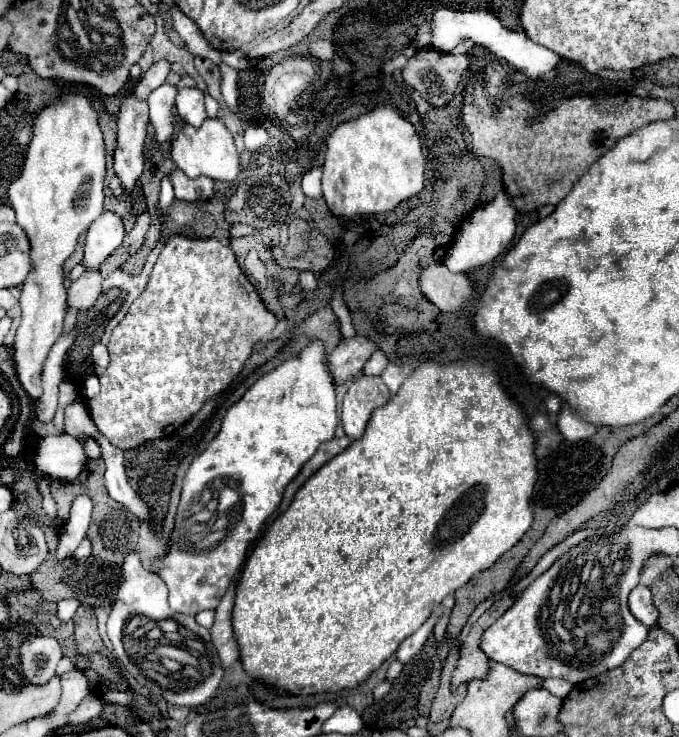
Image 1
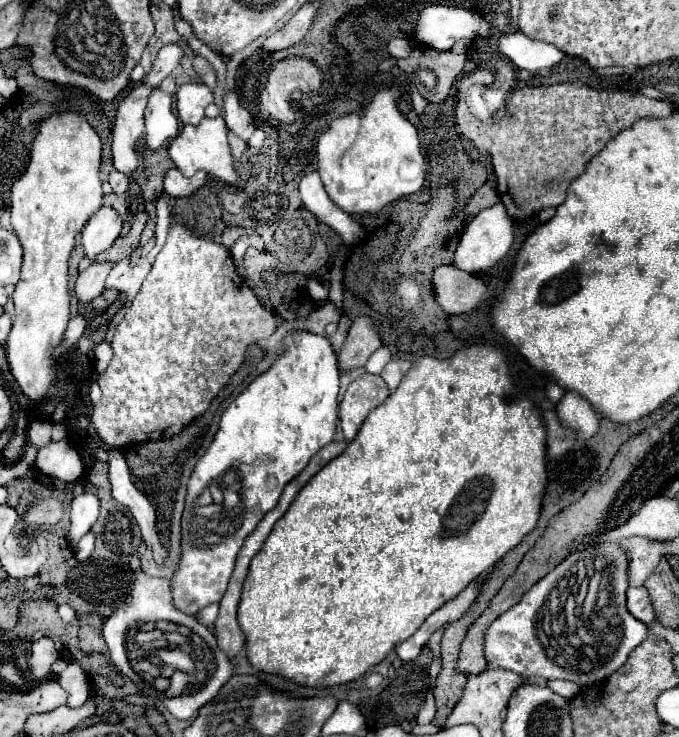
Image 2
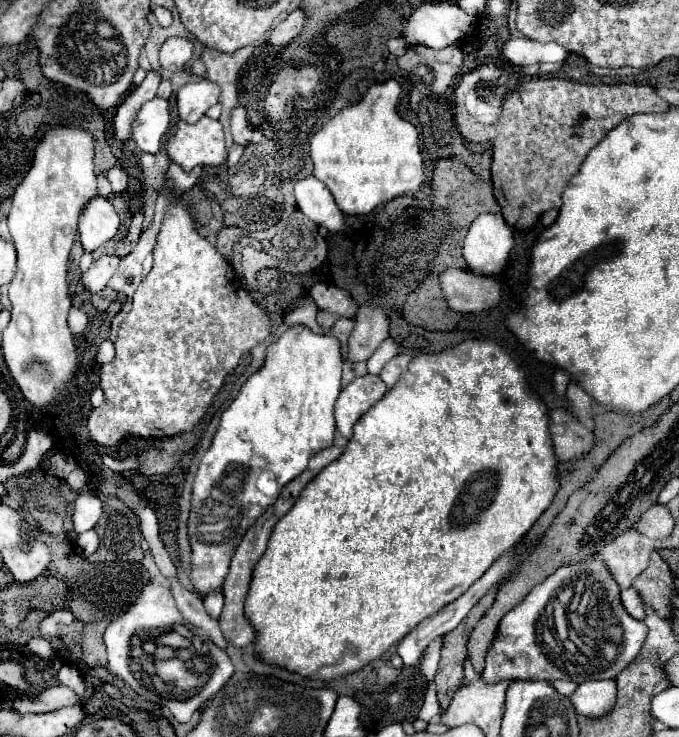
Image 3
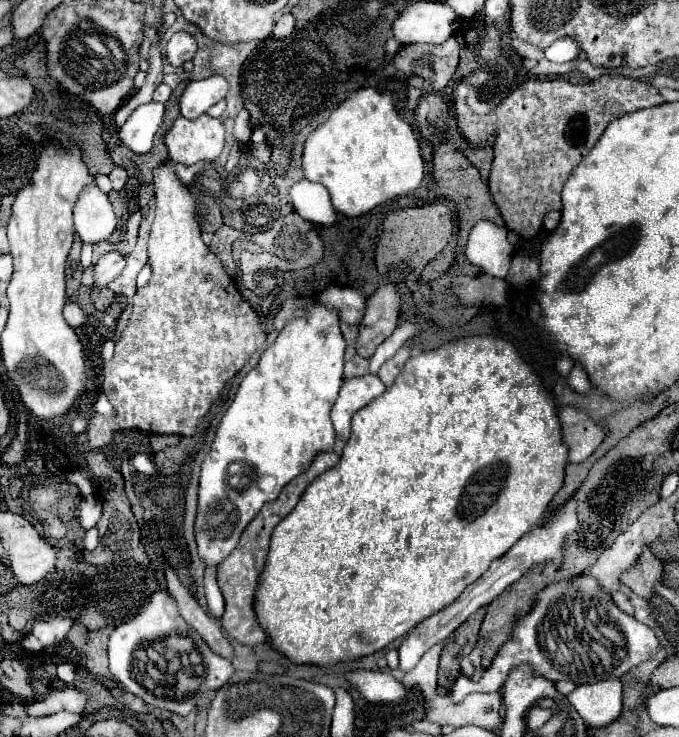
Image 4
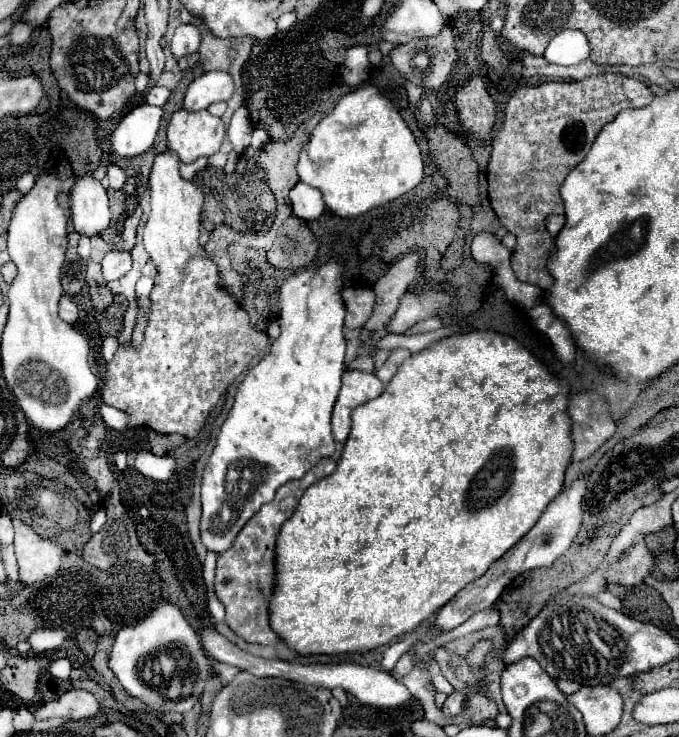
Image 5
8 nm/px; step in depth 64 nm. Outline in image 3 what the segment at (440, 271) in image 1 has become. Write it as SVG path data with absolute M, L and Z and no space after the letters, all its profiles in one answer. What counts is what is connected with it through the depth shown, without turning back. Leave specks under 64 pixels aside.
M452 268L440 280L448 306L456 312L482 312L502 302L502 284L490 276Z

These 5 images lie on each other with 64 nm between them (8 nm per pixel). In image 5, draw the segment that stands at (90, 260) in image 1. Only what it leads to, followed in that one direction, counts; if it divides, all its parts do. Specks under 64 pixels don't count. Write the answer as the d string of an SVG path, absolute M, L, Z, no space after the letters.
M92 172L76 178L72 188L72 218L76 232L82 236L98 236L110 226L108 196Z

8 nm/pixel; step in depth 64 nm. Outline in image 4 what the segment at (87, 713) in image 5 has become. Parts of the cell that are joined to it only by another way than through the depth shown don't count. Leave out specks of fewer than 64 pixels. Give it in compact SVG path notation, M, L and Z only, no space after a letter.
M68 686L64 690L54 690L50 692L44 700L28 704L26 710L30 716L40 718L40 716L50 716L56 712L74 712L74 714L84 714L88 706L88 696L84 692L78 692L76 688Z

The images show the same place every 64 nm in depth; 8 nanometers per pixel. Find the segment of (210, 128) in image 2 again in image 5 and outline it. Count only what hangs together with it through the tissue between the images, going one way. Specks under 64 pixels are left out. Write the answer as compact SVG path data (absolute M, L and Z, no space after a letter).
M180 108L168 124L168 148L174 150L182 162L192 162L218 152L224 132L224 122L208 110L188 112Z

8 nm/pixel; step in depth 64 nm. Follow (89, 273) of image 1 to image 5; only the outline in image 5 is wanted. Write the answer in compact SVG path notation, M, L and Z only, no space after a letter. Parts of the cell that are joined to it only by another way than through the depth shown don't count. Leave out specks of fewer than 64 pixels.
M108 252L102 260L102 272L106 280L120 280L132 268L130 252Z

